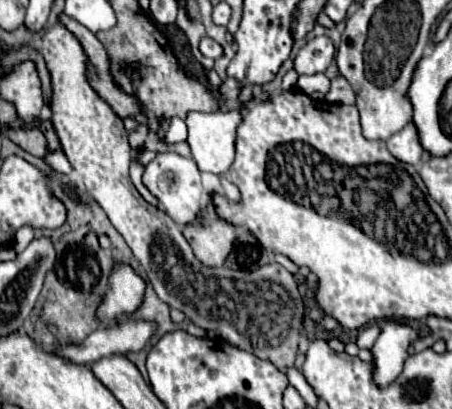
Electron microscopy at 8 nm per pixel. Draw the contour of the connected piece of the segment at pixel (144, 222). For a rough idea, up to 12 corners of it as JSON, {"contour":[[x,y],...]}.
{"contour":[[66,26],[40,50],[62,150],[160,300],[292,368],[294,276],[202,266],[128,174],[122,118]]}

